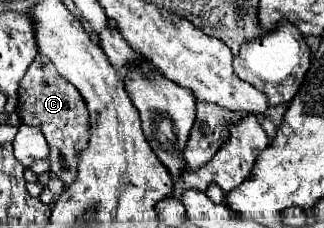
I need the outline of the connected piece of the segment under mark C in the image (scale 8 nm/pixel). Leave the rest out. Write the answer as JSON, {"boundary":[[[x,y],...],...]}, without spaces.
{"boundary":[[[38,54],[22,78],[16,110],[24,124],[38,126],[42,130],[50,148],[52,172],[64,182],[64,186],[70,186],[78,174],[78,156],[86,150],[90,138],[88,108],[82,94],[66,78],[58,76],[58,70],[50,60],[46,60],[46,56]]]}

